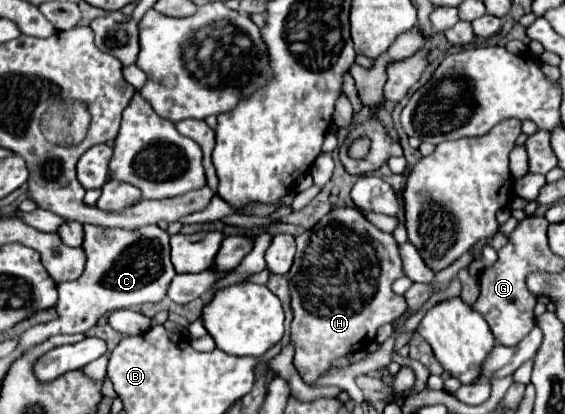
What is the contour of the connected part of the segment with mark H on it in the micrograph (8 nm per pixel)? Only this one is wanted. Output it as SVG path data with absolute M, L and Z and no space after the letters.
M333 208L313 228L297 236L297 254L291 270L287 272L291 292L291 338L295 342L295 368L305 382L317 380L335 358L345 356L349 350L365 350L381 324L397 320L407 302L391 290L393 280L403 276L397 242L391 234L381 232L357 208Z

